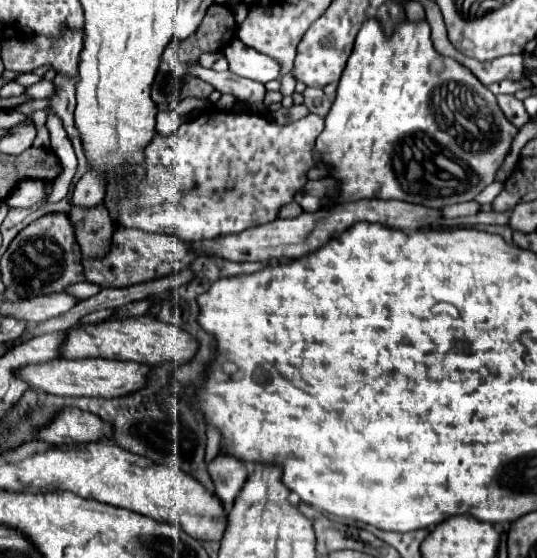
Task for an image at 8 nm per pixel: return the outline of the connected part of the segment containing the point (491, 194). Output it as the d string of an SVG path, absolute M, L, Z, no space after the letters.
M491 183L491 185L489 185L489 187L475 199L475 201L481 203L481 205L483 205L483 203L491 203L491 201L499 195L501 189L503 189L503 183Z

